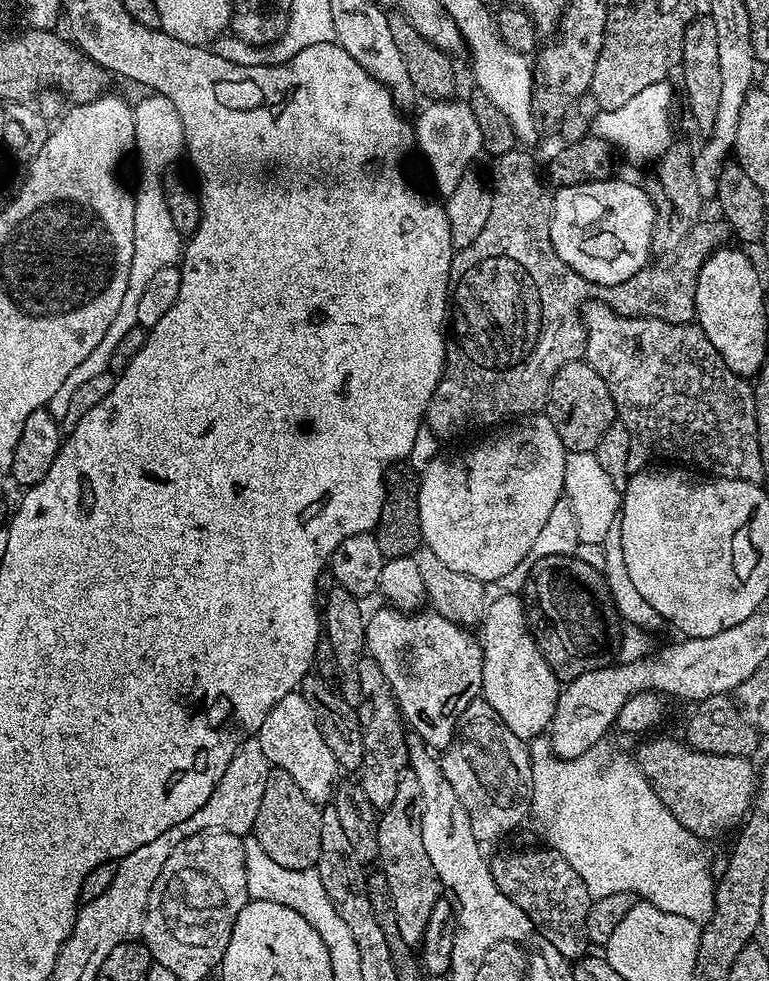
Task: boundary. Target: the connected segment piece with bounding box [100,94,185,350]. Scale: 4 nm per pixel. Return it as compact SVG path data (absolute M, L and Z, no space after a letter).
M159 94L145 96L148 96L145 100L135 101L132 110L136 135L134 152L140 155L140 185L134 188L134 258L130 258L130 282L122 297L122 306L118 306L118 314L114 314L106 334L102 334L100 348L104 350L120 348L123 336L137 327L138 298L142 298L147 290L150 278L154 278L158 270L175 265L182 256L182 237L170 219L170 206L164 194L164 174L175 165L172 163L179 158L180 152L182 156L185 151L182 118L168 97Z

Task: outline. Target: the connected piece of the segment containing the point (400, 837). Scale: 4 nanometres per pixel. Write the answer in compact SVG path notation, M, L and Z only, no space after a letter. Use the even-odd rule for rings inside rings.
M405 771L398 782L398 790L378 816L379 871L386 874L390 898L394 902L394 915L398 917L398 934L406 943L416 946L424 938L426 922L434 910L434 902L441 899L440 879L426 854L422 843L422 789L412 771Z

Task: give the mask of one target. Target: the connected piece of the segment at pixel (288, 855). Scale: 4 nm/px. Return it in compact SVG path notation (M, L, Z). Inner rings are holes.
M273 767L266 778L266 790L258 805L251 835L266 850L267 856L286 870L315 869L322 850L322 818L317 801L308 797L297 777L285 768Z

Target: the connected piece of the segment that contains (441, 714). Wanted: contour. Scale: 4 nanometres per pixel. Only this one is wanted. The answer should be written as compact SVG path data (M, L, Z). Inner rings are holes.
M383 607L363 625L367 655L382 666L403 723L412 727L429 749L449 748L461 716L484 687L481 641L475 640L465 625L450 622L435 610L401 612L399 608Z

